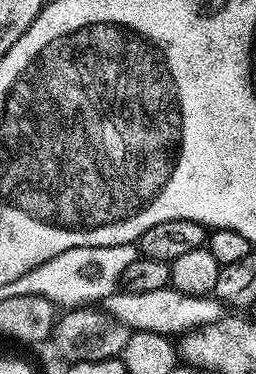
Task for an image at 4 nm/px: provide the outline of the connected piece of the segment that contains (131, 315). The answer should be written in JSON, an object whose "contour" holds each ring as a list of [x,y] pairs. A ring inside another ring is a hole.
{"contour":[[[174,288],[158,290],[157,292],[125,292],[120,289],[104,298],[101,306],[108,314],[121,320],[121,324],[128,326],[131,331],[144,330],[166,336],[182,336],[188,330],[196,330],[205,324],[213,324],[225,317],[225,307],[218,298],[214,296],[206,298],[189,296]]]}

